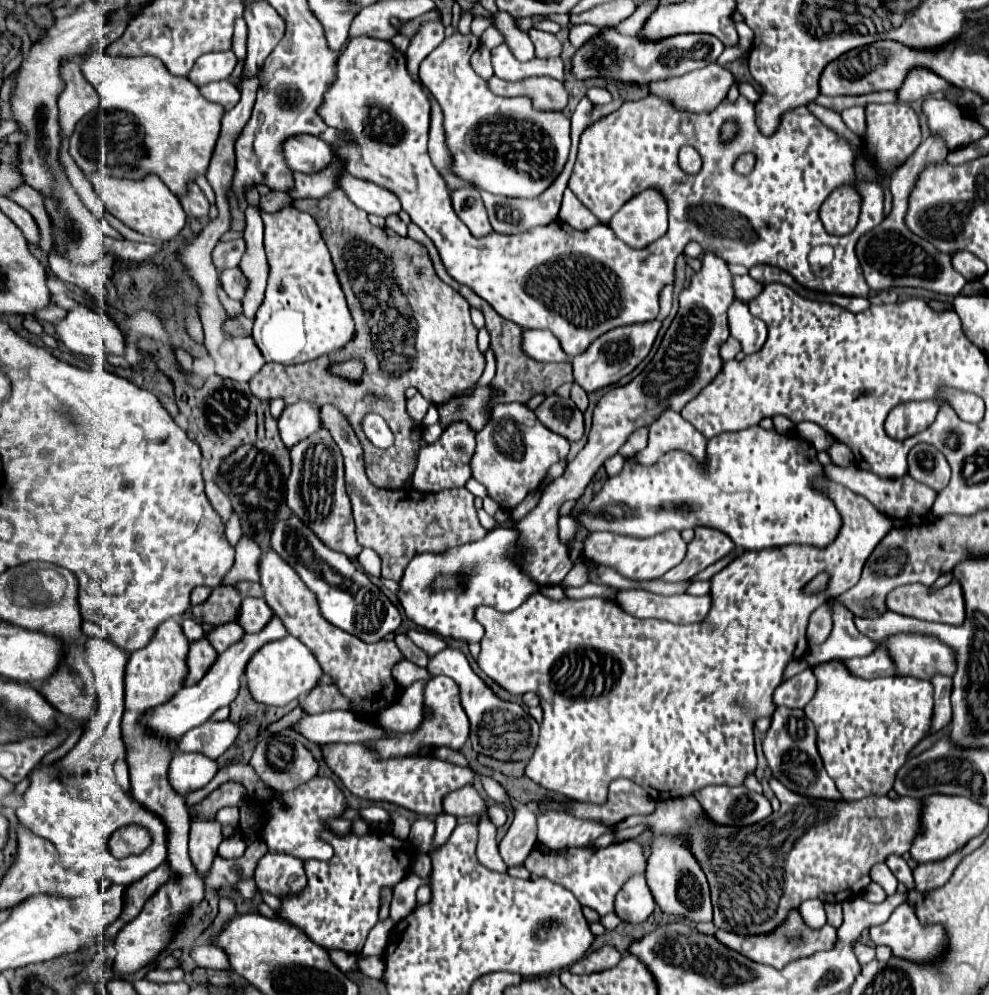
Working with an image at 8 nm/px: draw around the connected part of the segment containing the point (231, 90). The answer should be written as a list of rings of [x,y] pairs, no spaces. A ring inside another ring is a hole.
[[[216,81],[216,83],[208,83],[202,89],[202,95],[212,101],[222,105],[224,109],[232,109],[238,101],[240,101],[240,89],[232,83],[232,81]]]

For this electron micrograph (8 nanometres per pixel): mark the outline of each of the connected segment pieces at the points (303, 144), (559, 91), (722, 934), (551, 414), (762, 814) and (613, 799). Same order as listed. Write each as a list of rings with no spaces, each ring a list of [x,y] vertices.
[[[298,135],[294,139],[288,139],[284,155],[290,167],[298,173],[322,171],[336,159],[334,147],[312,135]]]
[[[498,77],[488,79],[488,87],[494,95],[512,97],[524,95],[532,99],[536,111],[562,111],[568,103],[568,93],[562,83],[548,77],[530,77],[518,83],[506,83]]]
[[[794,911],[794,915],[790,915],[786,927],[782,927],[782,931],[774,931],[774,935],[760,935],[760,937],[746,937],[746,935],[730,935],[728,931],[716,931],[716,939],[726,945],[728,949],[734,949],[736,953],[756,961],[756,963],[764,963],[776,969],[786,967],[790,961],[794,959],[802,959],[802,957],[810,957],[816,951],[828,951],[834,947],[836,943],[836,929],[830,925],[824,925],[818,931],[812,931],[810,927],[804,925],[802,917],[798,911]]]
[[[550,395],[534,413],[550,431],[566,437],[568,441],[580,441],[584,435],[584,413],[572,403],[572,399]]]
[[[714,785],[698,791],[696,799],[702,803],[704,811],[716,823],[726,825],[752,825],[772,815],[772,805],[762,793],[754,793],[740,787]]]
[[[614,779],[610,783],[608,801],[604,805],[592,805],[592,803],[576,803],[570,801],[566,807],[578,817],[590,817],[590,819],[602,819],[604,823],[620,823],[628,815],[644,815],[652,813],[656,801],[642,787],[638,787],[630,779]]]

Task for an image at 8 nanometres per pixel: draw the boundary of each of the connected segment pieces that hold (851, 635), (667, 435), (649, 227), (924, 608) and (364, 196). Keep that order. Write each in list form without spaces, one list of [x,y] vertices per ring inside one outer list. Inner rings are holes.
[[[828,597],[826,605],[832,613],[832,623],[834,623],[832,633],[822,645],[810,647],[810,655],[804,655],[804,659],[810,665],[818,665],[830,659],[850,659],[850,657],[870,655],[876,643],[866,639],[866,635],[862,635],[854,627],[854,617],[850,615],[850,609],[836,597]]]
[[[664,411],[652,425],[650,425],[650,439],[648,447],[636,453],[632,459],[650,465],[658,461],[660,455],[672,449],[682,449],[692,453],[698,459],[706,455],[706,437],[696,431],[686,419],[682,419],[676,411]]]
[[[648,187],[632,197],[608,225],[630,247],[646,247],[668,229],[666,197],[656,187]]]
[[[956,581],[934,593],[930,593],[928,587],[922,583],[898,587],[898,591],[890,595],[890,611],[910,615],[922,621],[962,625],[964,621],[962,587]]]
[[[346,171],[340,175],[340,189],[346,191],[346,195],[350,197],[350,201],[354,201],[356,207],[372,215],[388,217],[388,215],[398,215],[402,209],[396,195],[370,181],[354,179]]]

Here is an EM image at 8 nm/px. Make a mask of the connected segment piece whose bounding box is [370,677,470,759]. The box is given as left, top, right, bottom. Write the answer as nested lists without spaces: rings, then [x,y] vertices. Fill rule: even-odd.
[[[440,677],[440,679],[430,679],[426,693],[424,693],[424,705],[430,707],[432,715],[424,717],[420,729],[416,733],[388,733],[390,739],[382,739],[378,743],[372,743],[370,749],[376,749],[380,755],[384,755],[384,759],[388,759],[390,755],[412,755],[416,753],[420,747],[450,747],[450,749],[460,749],[470,733],[470,721],[466,717],[466,711],[462,709],[460,703],[460,689],[458,685],[450,679],[450,677]]]

